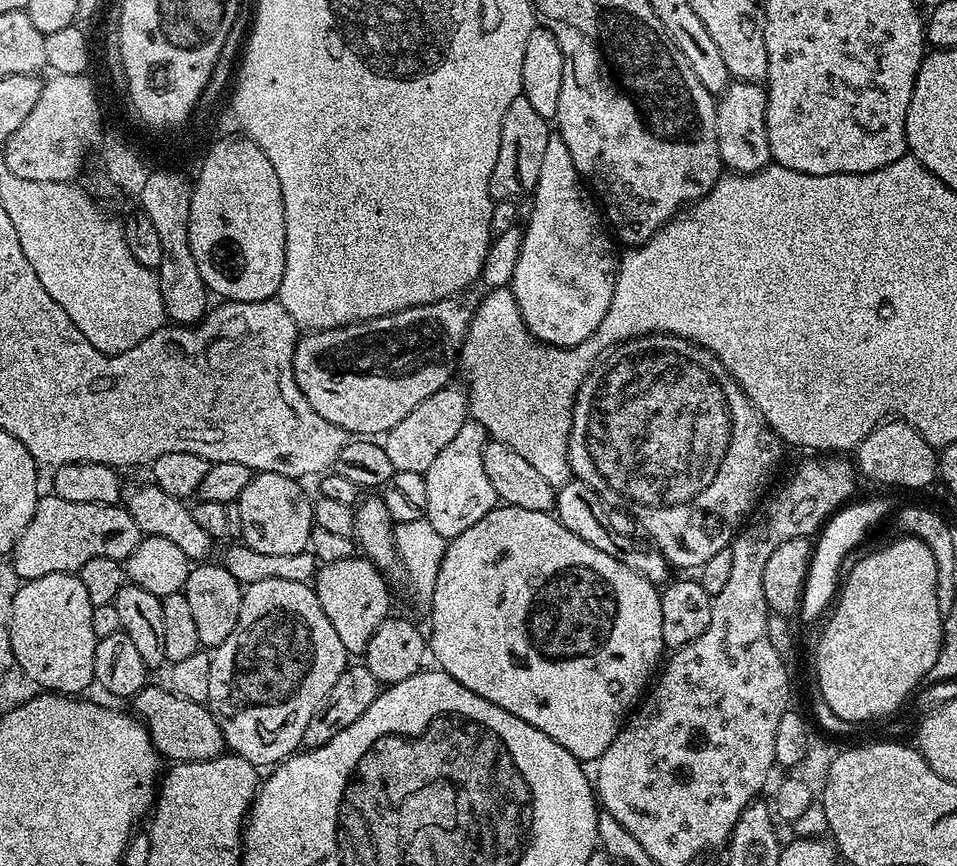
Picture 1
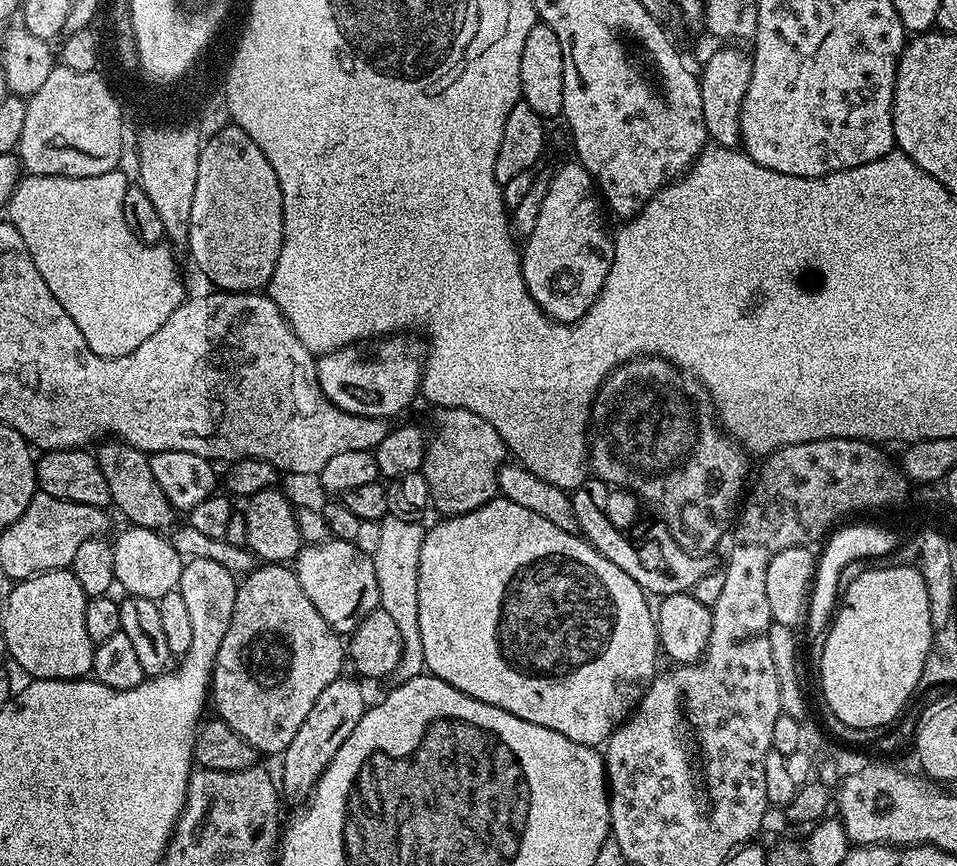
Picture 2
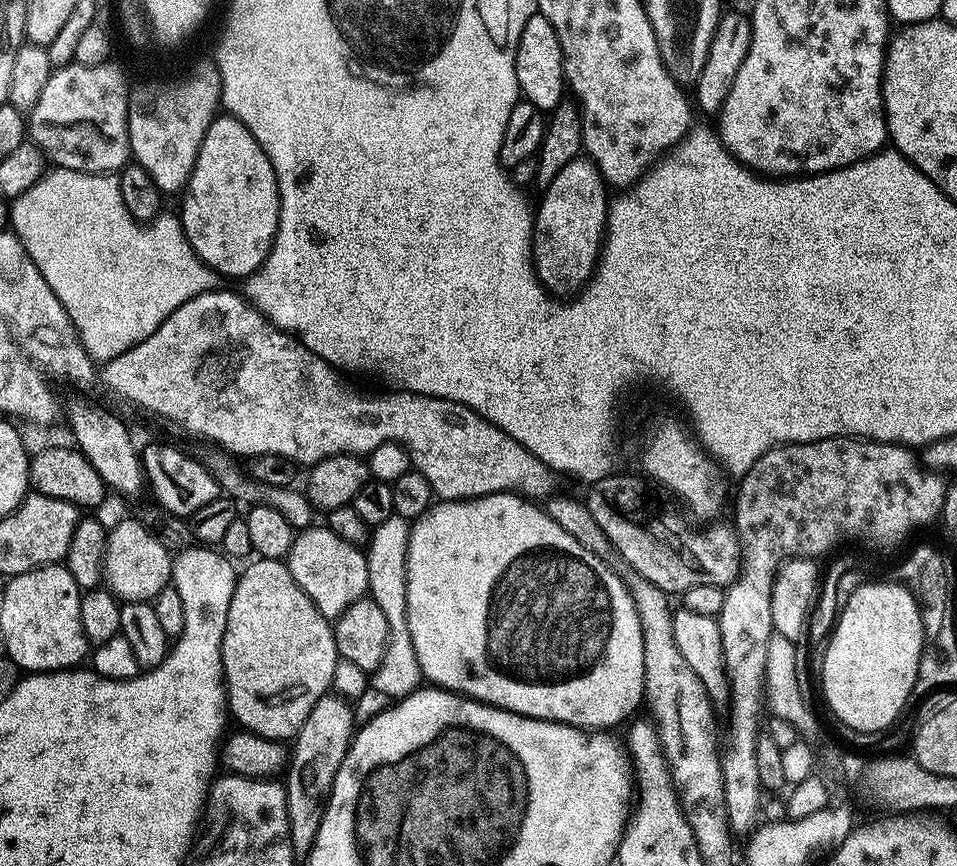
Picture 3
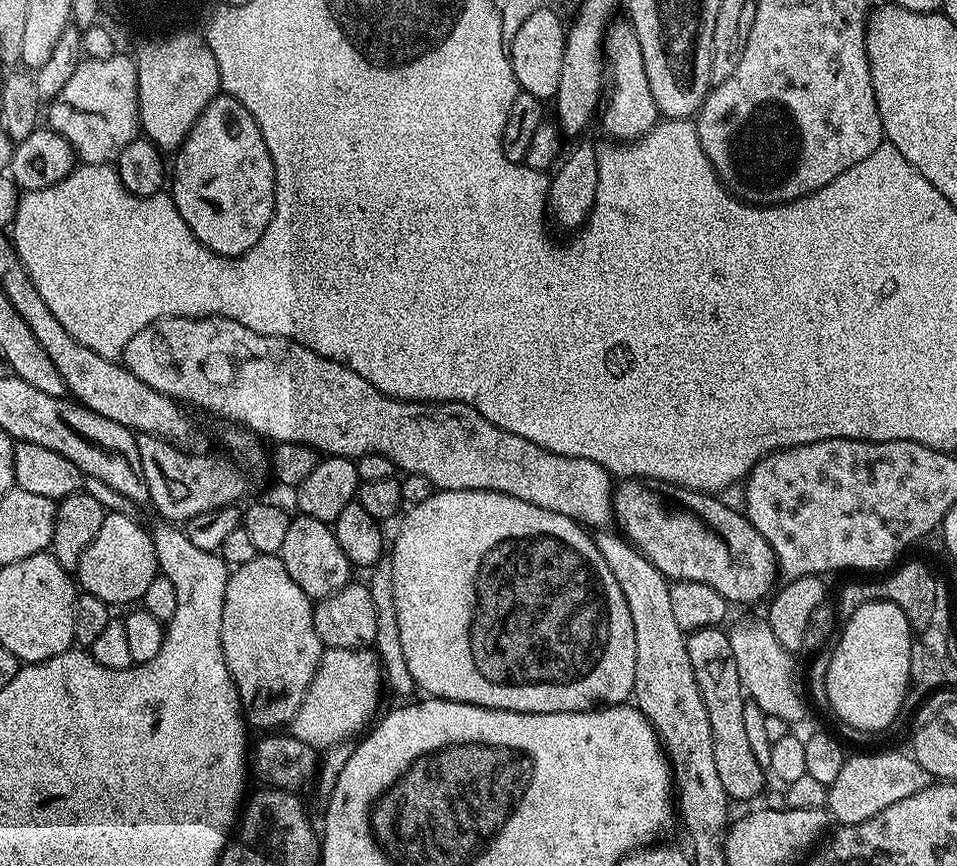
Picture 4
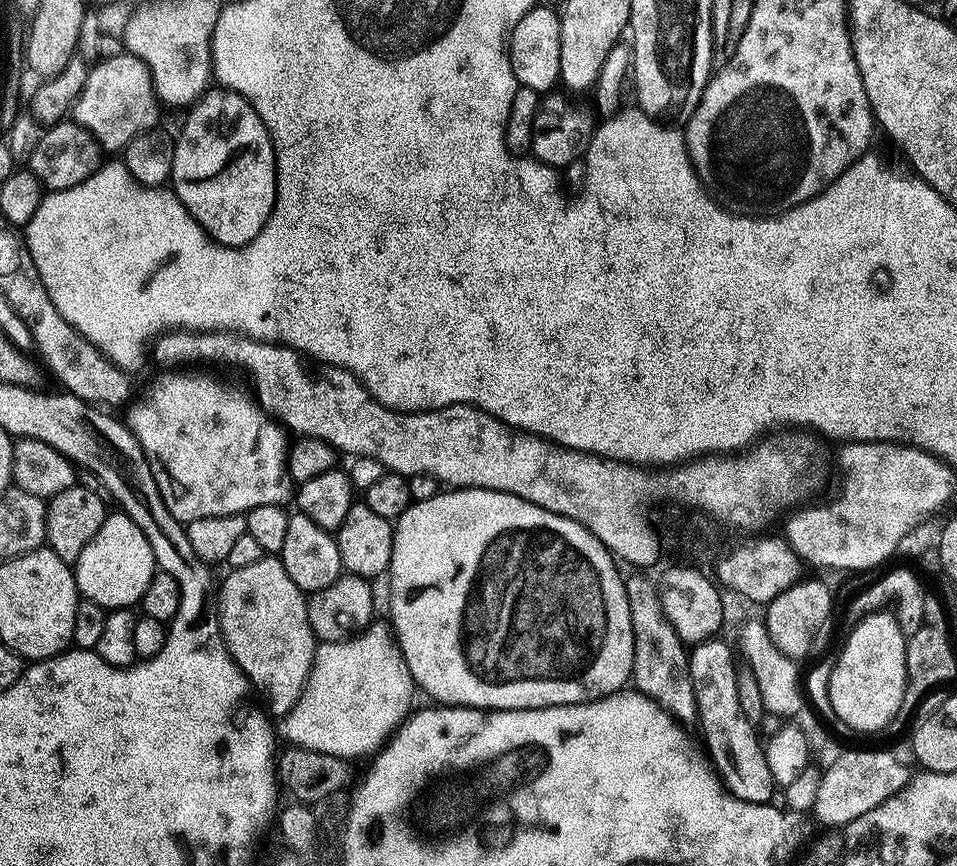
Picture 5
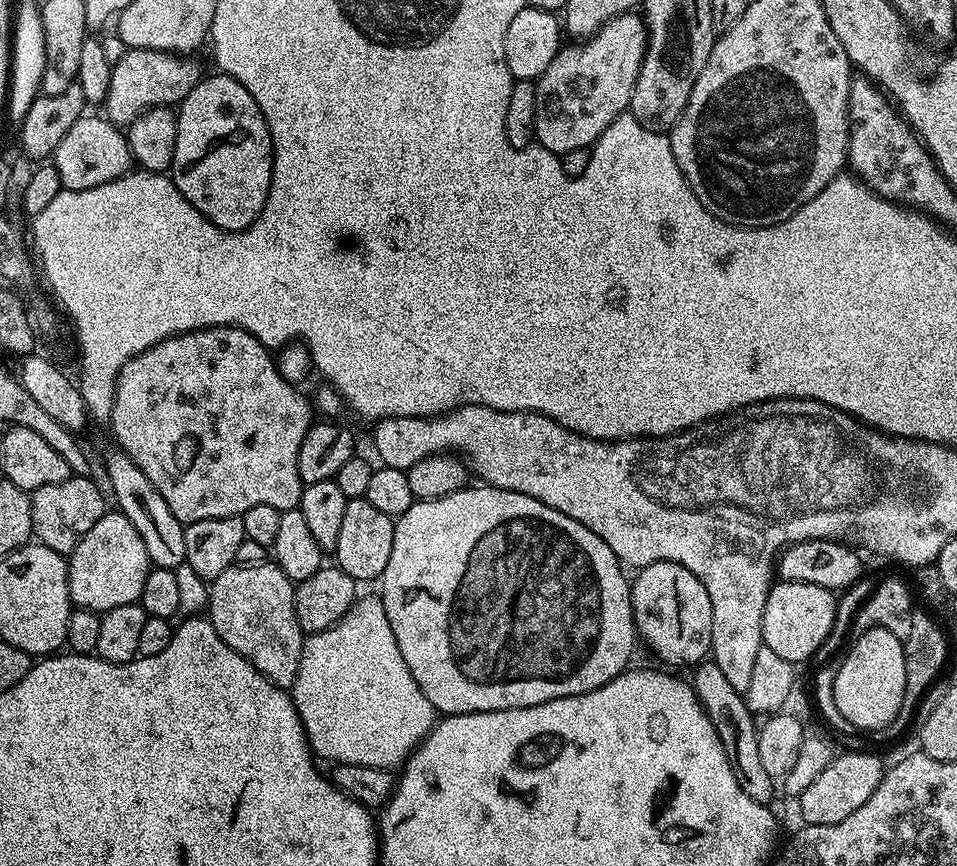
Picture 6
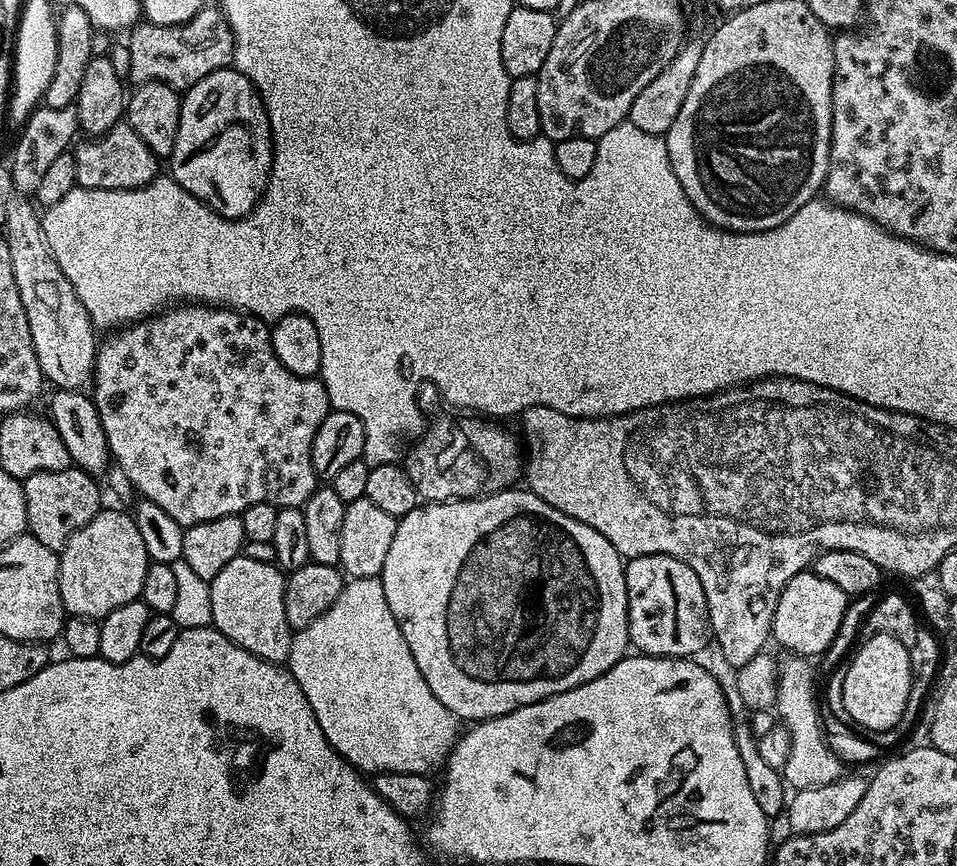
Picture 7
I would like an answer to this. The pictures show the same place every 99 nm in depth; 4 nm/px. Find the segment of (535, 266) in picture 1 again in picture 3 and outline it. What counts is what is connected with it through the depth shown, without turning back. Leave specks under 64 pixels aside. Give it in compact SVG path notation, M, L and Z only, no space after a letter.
M577 158L566 162L558 174L554 174L554 182L543 189L540 208L534 212L532 229L532 263L536 265L536 275L541 284L549 290L555 288L573 288L579 290L591 279L598 263L598 257L604 239L604 229L608 223L609 193L604 193L606 181L600 175L600 169L588 158Z

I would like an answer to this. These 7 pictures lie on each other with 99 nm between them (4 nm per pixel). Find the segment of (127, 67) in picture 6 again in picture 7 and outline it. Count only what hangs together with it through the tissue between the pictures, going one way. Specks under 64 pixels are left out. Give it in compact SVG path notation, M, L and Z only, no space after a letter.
M206 6L194 18L190 18L185 24L174 26L158 26L147 22L140 22L131 29L132 37L126 40L130 50L130 70L127 79L133 85L145 84L151 80L157 80L163 84L169 84L177 90L192 88L206 74L210 74L219 68L226 68L232 64L232 51L234 50L234 38L230 26L226 22L223 12L219 7Z

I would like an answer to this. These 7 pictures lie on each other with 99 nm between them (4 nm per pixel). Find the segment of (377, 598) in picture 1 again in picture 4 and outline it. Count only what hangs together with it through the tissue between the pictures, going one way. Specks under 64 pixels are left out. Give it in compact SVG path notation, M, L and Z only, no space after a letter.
M293 515L278 555L282 566L286 566L286 574L290 574L290 578L294 578L294 582L298 582L298 586L302 586L302 590L314 602L333 596L353 579L354 566L346 554L342 554L335 531L329 525L318 522L318 518Z

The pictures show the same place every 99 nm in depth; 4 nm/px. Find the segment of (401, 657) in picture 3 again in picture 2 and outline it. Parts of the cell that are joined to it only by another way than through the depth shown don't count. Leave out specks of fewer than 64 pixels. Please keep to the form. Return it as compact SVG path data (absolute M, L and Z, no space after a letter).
M390 515L379 521L377 528L380 529L376 532L376 549L371 549L370 555L374 562L374 578L378 578L379 608L386 610L386 614L394 618L394 623L398 625L398 630L402 634L402 658L398 662L394 676L400 682L413 680L415 676L425 675L426 672L422 654L422 634L418 634L418 562L426 528L423 523L402 522L402 518Z

